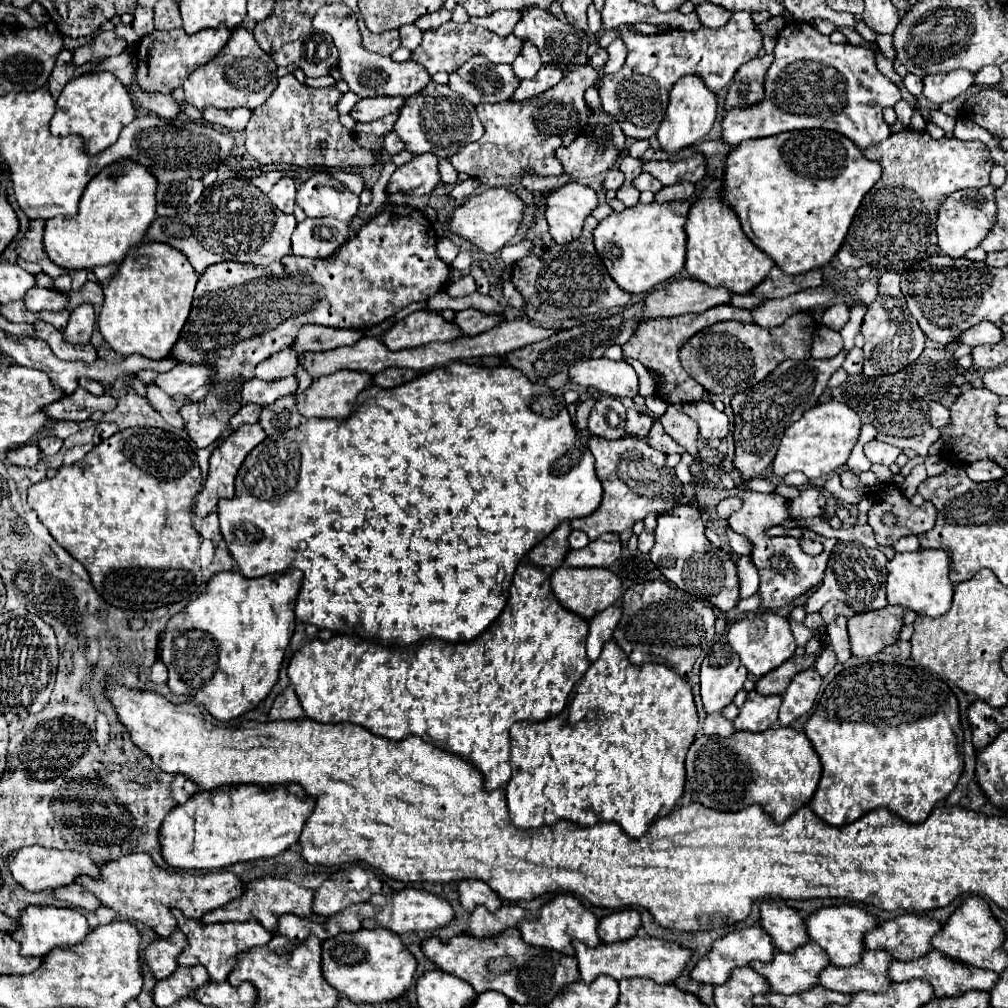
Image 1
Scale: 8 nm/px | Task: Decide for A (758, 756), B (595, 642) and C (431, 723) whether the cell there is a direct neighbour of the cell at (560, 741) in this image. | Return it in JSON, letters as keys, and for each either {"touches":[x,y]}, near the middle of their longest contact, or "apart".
{"A":{"touches":[684,764]},"B":{"touches":[601,651]},"C":{"touches":[536,722]}}

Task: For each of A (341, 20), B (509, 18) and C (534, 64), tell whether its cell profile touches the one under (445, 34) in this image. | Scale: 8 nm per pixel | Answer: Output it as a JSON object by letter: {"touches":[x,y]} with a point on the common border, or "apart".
{"A":{"touches":[422,65]},"B":{"touches":[489,29]},"C":{"touches":[519,53]}}

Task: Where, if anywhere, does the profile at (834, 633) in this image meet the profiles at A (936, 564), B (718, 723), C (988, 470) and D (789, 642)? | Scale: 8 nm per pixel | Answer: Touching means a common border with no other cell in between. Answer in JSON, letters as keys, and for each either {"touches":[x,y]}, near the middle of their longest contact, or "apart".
{"A":"apart","B":"apart","C":"apart","D":"apart"}

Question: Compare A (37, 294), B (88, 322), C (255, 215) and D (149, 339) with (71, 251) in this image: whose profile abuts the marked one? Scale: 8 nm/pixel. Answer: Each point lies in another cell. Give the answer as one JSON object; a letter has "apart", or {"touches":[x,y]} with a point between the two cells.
{"A":"apart","B":"apart","C":{"touches":[147,229]},"D":{"touches":[130,250]}}

